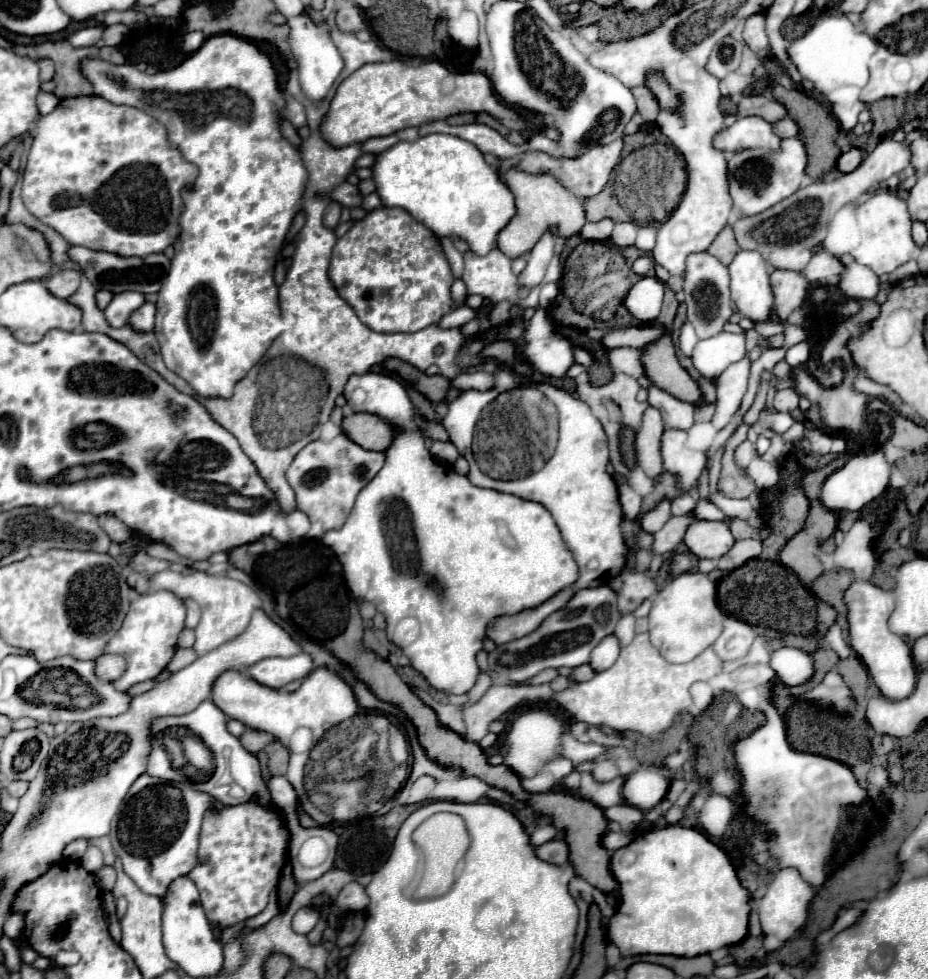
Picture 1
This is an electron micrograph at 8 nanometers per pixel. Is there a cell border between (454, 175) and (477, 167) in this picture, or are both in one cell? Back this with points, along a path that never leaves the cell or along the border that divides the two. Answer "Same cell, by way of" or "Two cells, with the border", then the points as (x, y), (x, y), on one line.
Same cell, by way of (465, 169)

